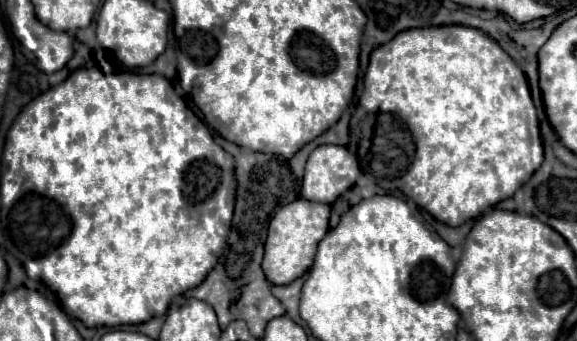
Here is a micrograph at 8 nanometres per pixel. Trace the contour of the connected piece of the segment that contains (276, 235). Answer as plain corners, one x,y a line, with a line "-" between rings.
295,199
293,203
281,207
269,221
267,241
265,241
265,257
263,257
263,271
269,283
273,285
287,285
301,277
311,265
317,251
317,243
329,231
329,205

